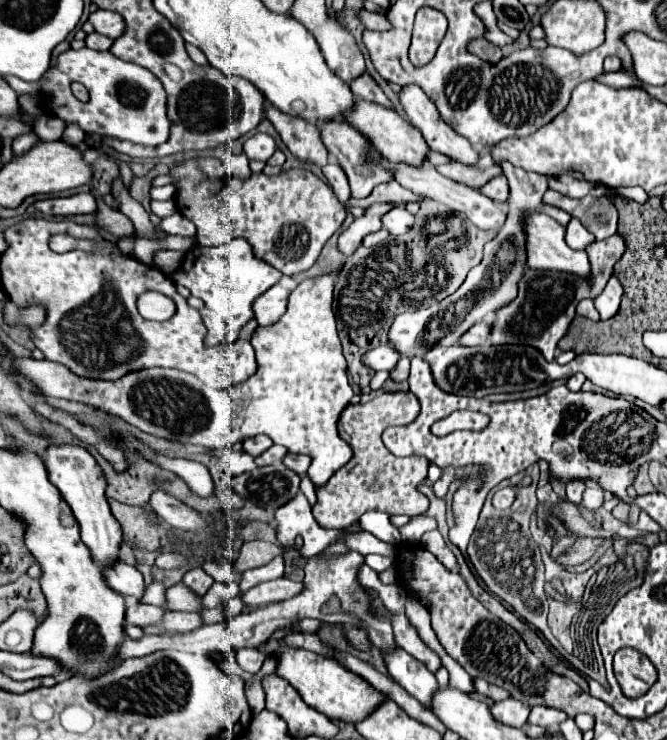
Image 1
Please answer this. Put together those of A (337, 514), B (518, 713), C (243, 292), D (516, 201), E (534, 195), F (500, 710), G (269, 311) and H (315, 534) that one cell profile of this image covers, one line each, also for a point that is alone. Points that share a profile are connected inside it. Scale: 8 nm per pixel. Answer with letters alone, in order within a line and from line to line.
A
B F
C
D E
G
H

